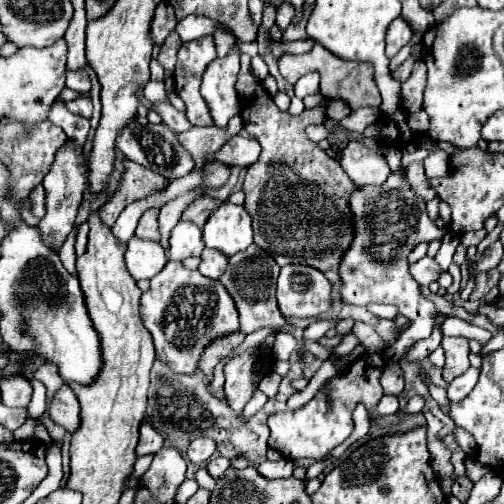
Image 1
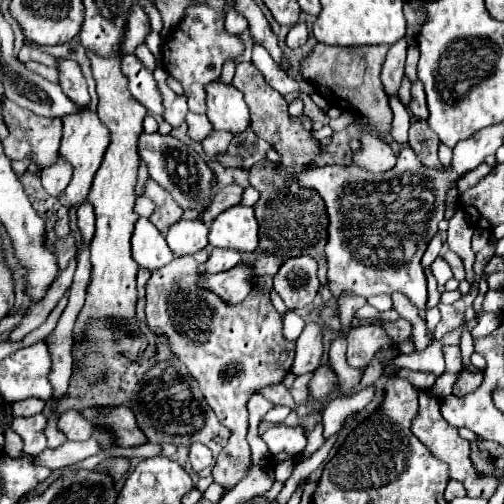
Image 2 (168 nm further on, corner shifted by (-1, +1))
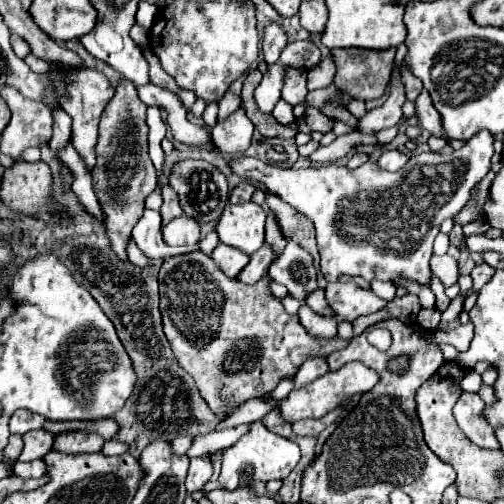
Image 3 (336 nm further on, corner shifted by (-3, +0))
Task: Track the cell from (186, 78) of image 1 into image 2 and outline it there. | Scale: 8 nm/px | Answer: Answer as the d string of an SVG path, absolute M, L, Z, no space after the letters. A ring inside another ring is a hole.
M203 4L187 8L185 20L173 30L171 38L163 44L163 66L177 82L181 82L185 96L189 100L189 110L195 114L205 114L205 90L203 86L211 80L217 80L221 74L221 66L229 58L237 58L243 50L241 38L231 36L223 28L223 14L215 12Z

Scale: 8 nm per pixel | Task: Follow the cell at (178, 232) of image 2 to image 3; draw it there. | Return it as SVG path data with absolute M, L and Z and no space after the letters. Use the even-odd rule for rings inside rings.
M181 215L163 227L163 241L167 245L197 245L199 223L193 217Z

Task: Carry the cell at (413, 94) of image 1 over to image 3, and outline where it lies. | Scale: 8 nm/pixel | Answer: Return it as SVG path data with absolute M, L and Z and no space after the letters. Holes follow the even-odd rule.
M425 89L421 91L421 95L415 101L415 115L419 119L419 125L427 129L431 135L437 137L441 133L441 115L437 113L437 109L433 109L431 97L429 93L425 93Z

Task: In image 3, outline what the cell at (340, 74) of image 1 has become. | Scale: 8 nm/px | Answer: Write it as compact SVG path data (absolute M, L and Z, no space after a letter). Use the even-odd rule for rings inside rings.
M333 49L337 73L335 85L353 99L377 99L385 93L393 71L395 49Z

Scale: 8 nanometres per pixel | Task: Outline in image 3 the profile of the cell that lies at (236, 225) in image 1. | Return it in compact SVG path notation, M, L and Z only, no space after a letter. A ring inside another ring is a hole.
M251 201L243 205L227 203L217 223L221 243L237 247L247 255L255 253L263 245L263 229L265 229L265 209Z

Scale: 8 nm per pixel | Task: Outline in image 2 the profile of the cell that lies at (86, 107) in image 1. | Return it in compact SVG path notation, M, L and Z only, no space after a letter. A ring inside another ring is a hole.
M61 60L61 90L77 104L77 108L89 108L89 92L81 68L73 60Z

